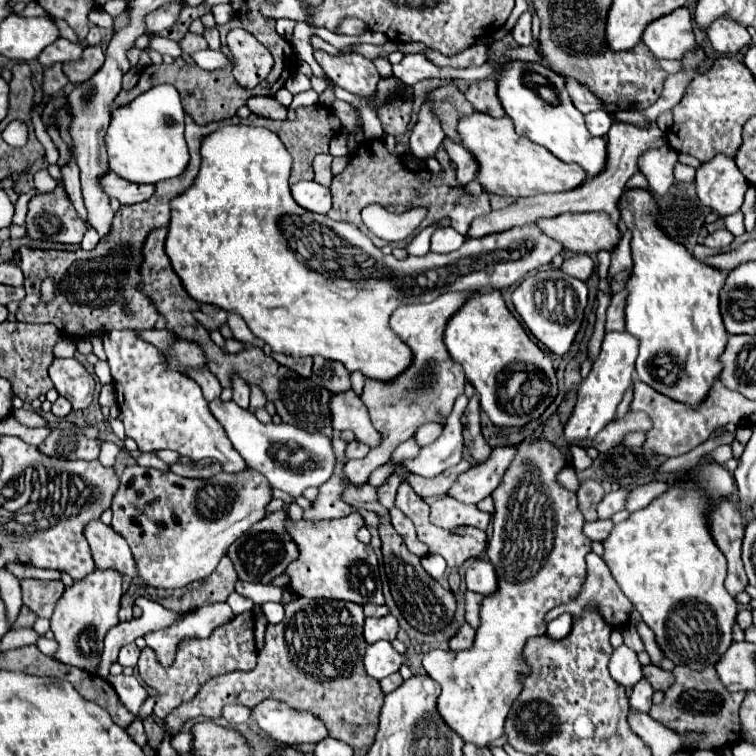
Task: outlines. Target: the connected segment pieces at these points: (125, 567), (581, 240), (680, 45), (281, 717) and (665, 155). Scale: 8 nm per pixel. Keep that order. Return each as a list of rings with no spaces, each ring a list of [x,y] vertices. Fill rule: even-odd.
[[[90,521],[84,527],[84,537],[92,549],[92,557],[96,567],[100,569],[116,569],[122,575],[136,577],[136,565],[130,553],[130,547],[124,537],[120,537],[110,525],[102,521]]]
[[[562,213],[562,215],[550,217],[550,219],[538,219],[536,225],[550,239],[562,243],[564,249],[568,249],[572,253],[588,253],[590,255],[590,253],[596,253],[600,249],[612,251],[620,241],[618,227],[604,213]]]
[[[688,7],[674,9],[672,13],[652,21],[642,35],[642,43],[658,59],[682,59],[686,51],[696,47]]]
[[[264,699],[252,707],[250,719],[274,741],[286,745],[318,743],[322,737],[328,737],[326,727],[318,723],[312,713],[290,709],[278,699]]]
[[[664,145],[660,149],[646,151],[638,165],[640,171],[646,175],[650,189],[656,197],[662,197],[670,187],[674,185],[674,165],[678,163],[678,153],[670,145]]]

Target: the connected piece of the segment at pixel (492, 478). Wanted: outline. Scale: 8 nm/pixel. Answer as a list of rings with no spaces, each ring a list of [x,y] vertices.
[[[514,445],[494,447],[490,457],[484,463],[478,463],[470,471],[460,475],[456,485],[448,493],[464,503],[482,501],[500,485],[506,469],[514,461],[514,457],[516,457]]]

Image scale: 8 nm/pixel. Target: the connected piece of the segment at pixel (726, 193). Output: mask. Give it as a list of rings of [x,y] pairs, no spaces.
[[[716,155],[696,171],[698,199],[720,217],[740,211],[746,189],[748,181],[732,157]]]

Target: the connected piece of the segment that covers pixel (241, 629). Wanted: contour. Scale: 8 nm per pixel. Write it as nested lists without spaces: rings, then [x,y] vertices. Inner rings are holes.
[[[247,611],[236,615],[231,621],[218,627],[207,639],[192,638],[182,641],[176,649],[176,659],[170,667],[164,667],[158,661],[156,651],[152,651],[150,647],[144,647],[140,653],[140,659],[138,659],[138,671],[140,671],[140,677],[144,679],[144,683],[158,691],[154,713],[158,717],[166,717],[178,705],[188,703],[188,699],[192,699],[206,681],[210,681],[222,673],[238,671],[238,669],[250,671],[252,667],[256,667],[254,619],[253,612]],[[176,669],[180,671],[180,675],[176,675]]]

